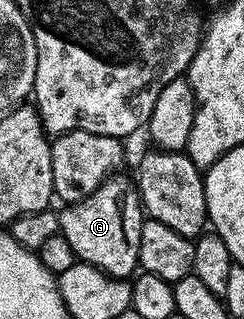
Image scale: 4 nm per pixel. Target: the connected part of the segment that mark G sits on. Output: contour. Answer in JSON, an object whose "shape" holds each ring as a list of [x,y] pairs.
{"shape":[[[121,175],[110,176],[87,198],[62,207],[57,212],[57,227],[80,263],[95,266],[109,276],[129,278],[139,268],[139,234],[147,217],[136,183]]]}

